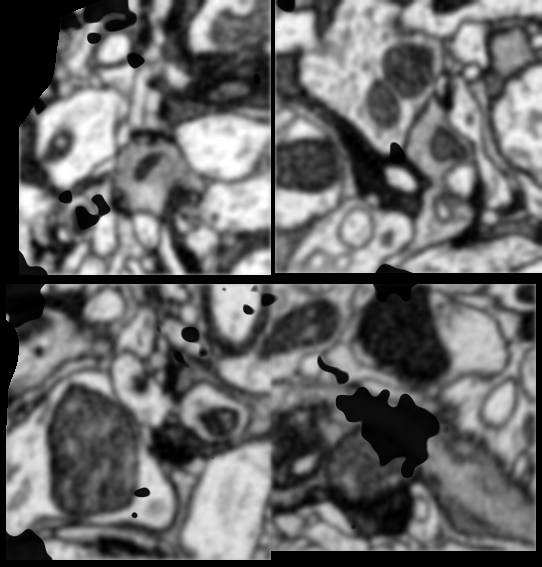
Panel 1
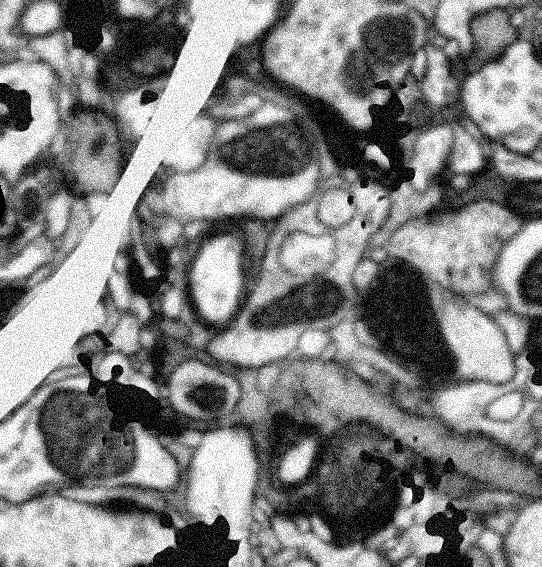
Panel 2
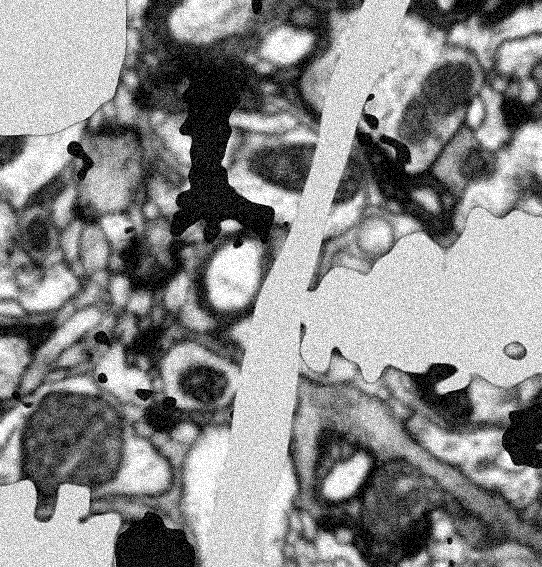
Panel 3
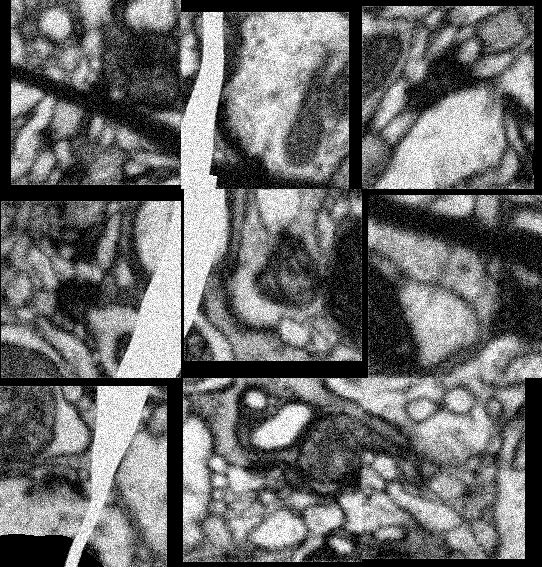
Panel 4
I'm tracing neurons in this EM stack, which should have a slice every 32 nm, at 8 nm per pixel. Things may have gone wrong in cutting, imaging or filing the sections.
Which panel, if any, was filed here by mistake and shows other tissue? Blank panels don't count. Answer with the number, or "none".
none

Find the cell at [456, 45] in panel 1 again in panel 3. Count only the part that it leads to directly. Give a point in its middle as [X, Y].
[515, 60]

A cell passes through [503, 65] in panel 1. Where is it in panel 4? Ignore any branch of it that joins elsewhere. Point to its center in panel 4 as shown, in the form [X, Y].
[505, 30]

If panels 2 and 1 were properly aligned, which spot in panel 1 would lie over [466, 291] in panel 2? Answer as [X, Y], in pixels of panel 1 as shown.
[467, 293]

